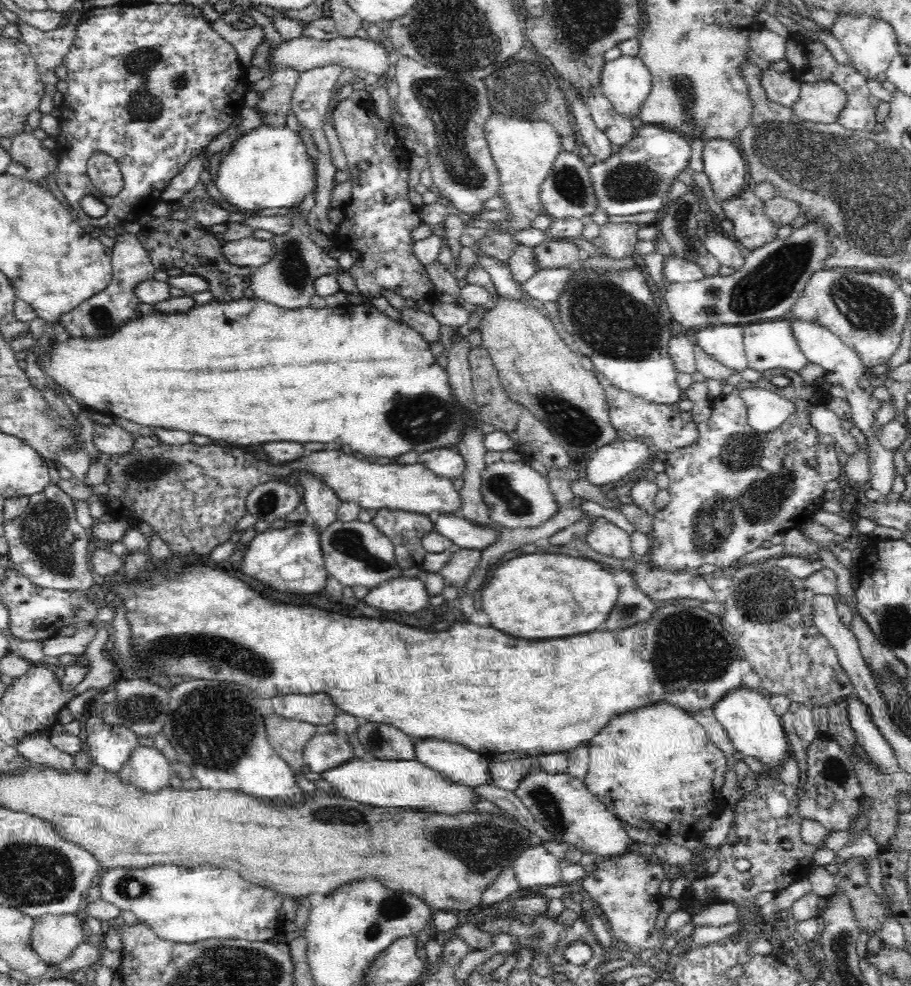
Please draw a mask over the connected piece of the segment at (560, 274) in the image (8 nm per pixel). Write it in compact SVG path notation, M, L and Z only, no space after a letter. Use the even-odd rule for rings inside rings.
M566 267L538 270L522 287L532 301L541 305L559 298L571 274Z

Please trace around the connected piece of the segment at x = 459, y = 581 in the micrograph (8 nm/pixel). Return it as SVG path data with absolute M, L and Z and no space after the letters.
M461 549L454 553L446 566L439 570L445 584L461 589L467 583L472 571L479 565L481 555L480 550L470 549Z

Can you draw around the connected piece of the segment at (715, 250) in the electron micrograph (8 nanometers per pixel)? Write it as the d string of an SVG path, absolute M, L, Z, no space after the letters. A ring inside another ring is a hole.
M708 232L704 238L704 249L712 257L716 257L720 266L739 270L744 266L745 251L734 239L724 236L724 232Z

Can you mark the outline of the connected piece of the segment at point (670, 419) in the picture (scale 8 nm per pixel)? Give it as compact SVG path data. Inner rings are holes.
M586 355L580 356L580 362L584 368L596 375L602 385L608 403L608 413L613 427L620 432L623 440L642 441L644 438L653 438L658 450L666 453L673 453L675 450L690 446L698 437L698 424L696 422L684 422L681 412L676 406L666 404L652 404L646 402L633 392L626 392L616 388L602 372L595 368L594 363Z

